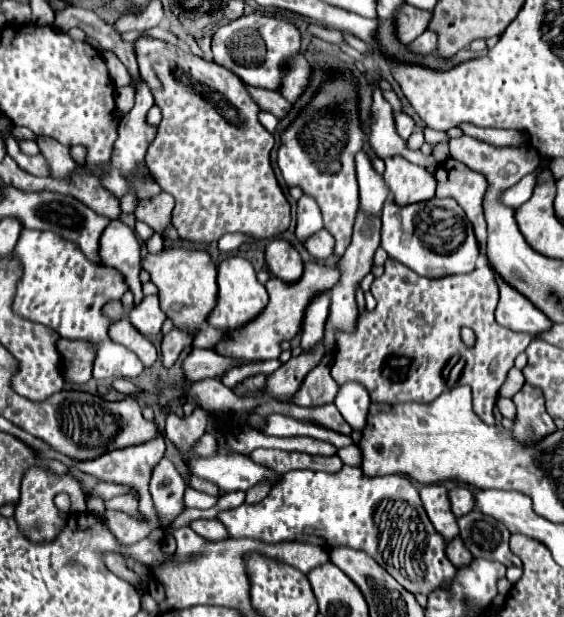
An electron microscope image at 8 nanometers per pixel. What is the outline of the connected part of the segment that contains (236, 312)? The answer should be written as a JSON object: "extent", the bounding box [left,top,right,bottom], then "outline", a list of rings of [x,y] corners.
{"extent":[206,256,268,330],"outline":[[[230,256],[218,264],[218,302],[214,310],[208,314],[206,322],[218,330],[234,330],[248,324],[256,318],[262,308],[268,304],[266,288],[256,280],[256,270],[246,258]]]}

